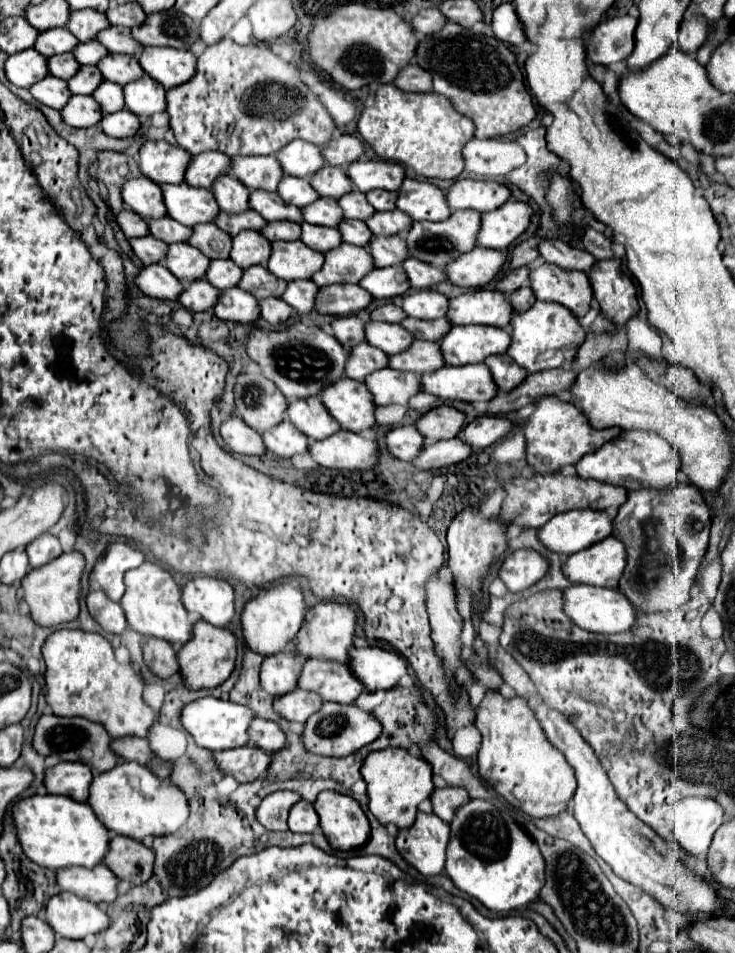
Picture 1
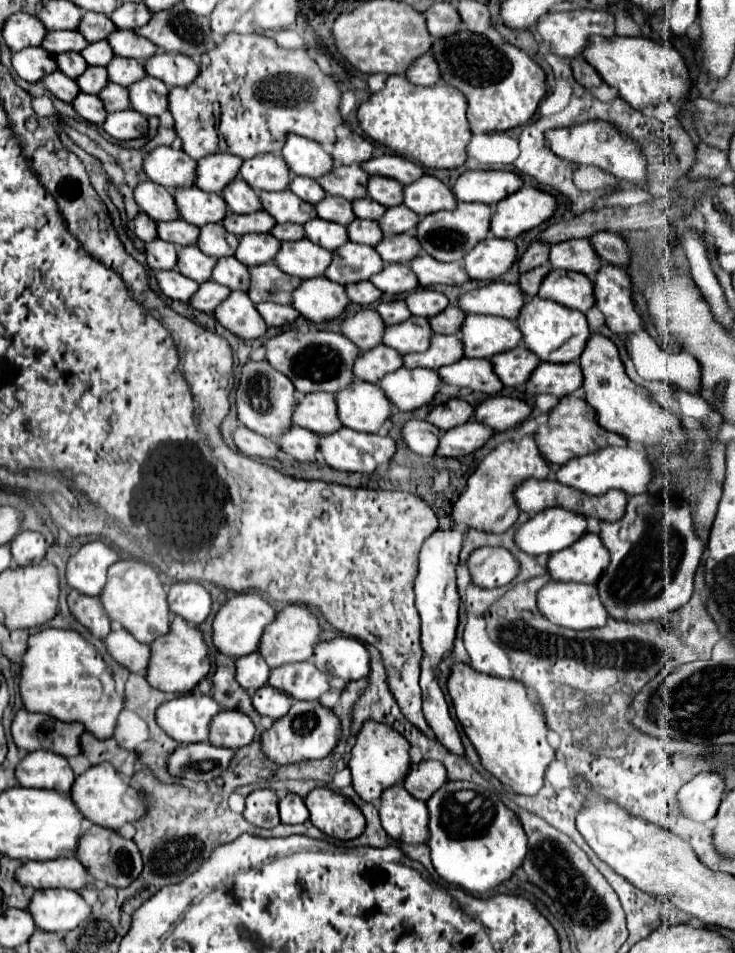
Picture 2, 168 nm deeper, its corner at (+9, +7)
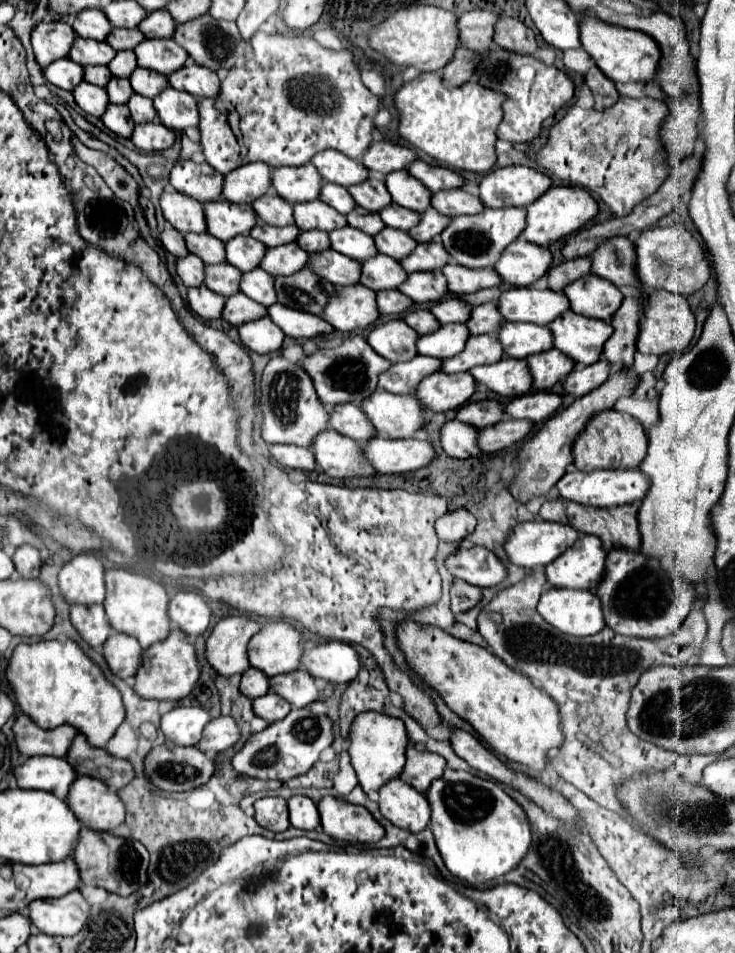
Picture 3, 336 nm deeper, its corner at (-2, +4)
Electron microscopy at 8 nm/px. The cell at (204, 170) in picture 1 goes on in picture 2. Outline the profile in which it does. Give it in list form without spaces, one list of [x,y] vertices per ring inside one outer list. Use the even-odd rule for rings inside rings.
[[[212,154],[198,162],[198,176],[196,186],[204,192],[222,192],[232,178],[238,178],[242,158],[232,154]]]

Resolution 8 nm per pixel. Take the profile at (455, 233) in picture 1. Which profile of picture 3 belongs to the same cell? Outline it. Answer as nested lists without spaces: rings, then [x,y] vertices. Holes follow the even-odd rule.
[[[485,207],[477,215],[459,215],[453,217],[451,223],[443,229],[441,243],[445,251],[451,255],[451,259],[463,267],[493,267],[495,259],[499,259],[499,253],[515,241],[523,231],[525,221],[525,209],[519,207],[503,207],[503,209],[491,209]]]

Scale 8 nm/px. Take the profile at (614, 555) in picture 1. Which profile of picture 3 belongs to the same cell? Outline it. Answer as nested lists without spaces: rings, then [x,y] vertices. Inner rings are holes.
[[[581,535],[581,539],[547,565],[545,575],[551,587],[571,587],[571,589],[589,589],[595,591],[605,573],[607,551],[595,535]]]

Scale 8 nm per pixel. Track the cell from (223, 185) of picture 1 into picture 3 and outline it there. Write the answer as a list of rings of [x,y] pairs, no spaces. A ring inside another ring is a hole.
[[[269,191],[267,195],[255,199],[251,203],[251,207],[255,209],[257,217],[267,225],[283,227],[283,225],[293,225],[295,223],[293,213],[291,213],[291,203],[277,197],[277,193],[273,193],[273,191]]]

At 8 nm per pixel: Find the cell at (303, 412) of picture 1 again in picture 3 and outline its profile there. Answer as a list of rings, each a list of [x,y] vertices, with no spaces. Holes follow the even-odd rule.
[[[355,403],[335,405],[329,411],[329,427],[353,441],[359,441],[359,445],[363,445],[363,441],[367,441],[367,437],[375,435],[375,429],[371,429],[371,425],[367,425],[367,419],[363,417],[361,409]]]

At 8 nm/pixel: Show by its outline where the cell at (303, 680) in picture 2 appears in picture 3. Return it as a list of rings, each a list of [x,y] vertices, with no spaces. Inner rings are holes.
[[[305,669],[271,677],[271,691],[279,693],[285,701],[295,707],[307,707],[309,703],[319,701],[321,697],[321,689],[317,687],[315,677]]]

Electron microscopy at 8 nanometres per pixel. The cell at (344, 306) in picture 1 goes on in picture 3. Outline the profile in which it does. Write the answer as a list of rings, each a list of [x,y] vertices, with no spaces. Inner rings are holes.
[[[387,289],[387,291],[377,291],[377,305],[379,313],[383,315],[399,315],[405,309],[409,309],[413,301],[397,289]]]

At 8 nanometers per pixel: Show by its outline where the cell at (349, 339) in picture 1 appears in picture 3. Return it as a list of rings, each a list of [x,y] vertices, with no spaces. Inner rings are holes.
[[[391,319],[371,329],[367,343],[377,351],[381,357],[389,359],[391,363],[409,361],[415,357],[415,341],[417,333],[405,325],[401,319]]]

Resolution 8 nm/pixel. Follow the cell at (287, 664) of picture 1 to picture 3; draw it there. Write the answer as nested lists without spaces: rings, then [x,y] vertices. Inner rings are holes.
[[[249,667],[241,677],[239,689],[249,699],[257,699],[257,697],[261,697],[261,695],[265,695],[269,691],[269,677],[261,669]]]

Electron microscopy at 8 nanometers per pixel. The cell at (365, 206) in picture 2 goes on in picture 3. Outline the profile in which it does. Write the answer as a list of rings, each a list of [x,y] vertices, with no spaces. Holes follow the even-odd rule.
[[[395,203],[387,205],[385,209],[381,209],[379,215],[381,215],[381,219],[383,219],[383,223],[387,227],[403,229],[403,231],[411,229],[411,225],[415,225],[415,221],[419,221],[419,213],[409,211],[409,209],[403,209],[401,205],[395,205]]]

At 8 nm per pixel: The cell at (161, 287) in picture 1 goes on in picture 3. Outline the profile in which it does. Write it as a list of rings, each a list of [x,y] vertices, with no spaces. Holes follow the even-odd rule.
[[[205,285],[201,287],[189,287],[187,289],[187,301],[189,307],[203,319],[219,319],[223,309],[223,297],[217,293],[211,293]]]

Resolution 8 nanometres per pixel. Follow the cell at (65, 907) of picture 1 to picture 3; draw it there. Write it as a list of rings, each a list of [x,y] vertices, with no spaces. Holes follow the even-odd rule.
[[[71,891],[59,899],[37,899],[29,905],[29,911],[31,923],[45,935],[77,935],[89,917],[89,903],[79,891]]]

